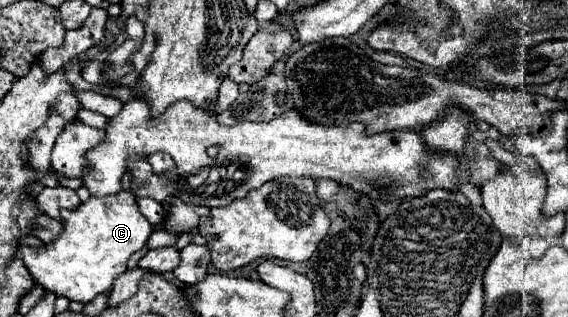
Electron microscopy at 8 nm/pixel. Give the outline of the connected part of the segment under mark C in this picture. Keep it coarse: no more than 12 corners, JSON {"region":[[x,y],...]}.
{"region":[[122,177],[62,211],[22,259],[44,289],[92,301],[152,235]]}

